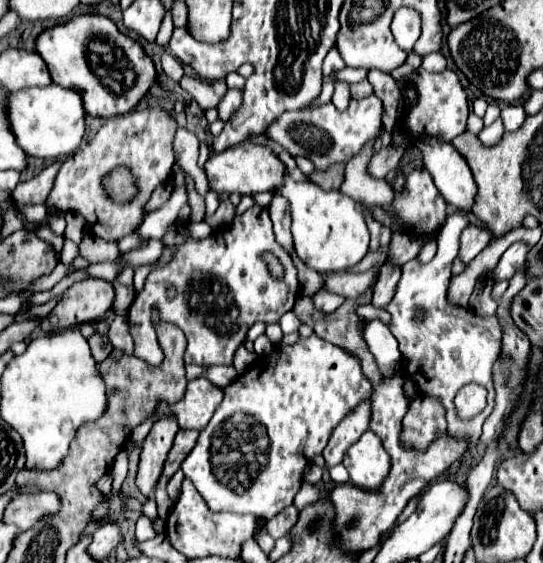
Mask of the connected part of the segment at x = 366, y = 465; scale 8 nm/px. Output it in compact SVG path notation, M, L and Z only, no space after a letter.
M367 430L357 444L353 444L343 460L351 482L363 490L379 490L391 470L391 458L381 440Z

